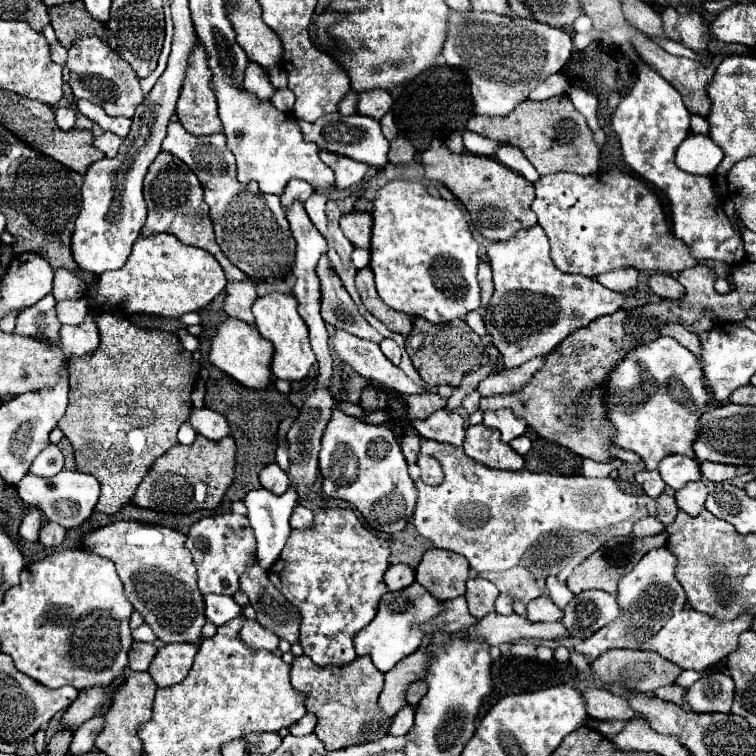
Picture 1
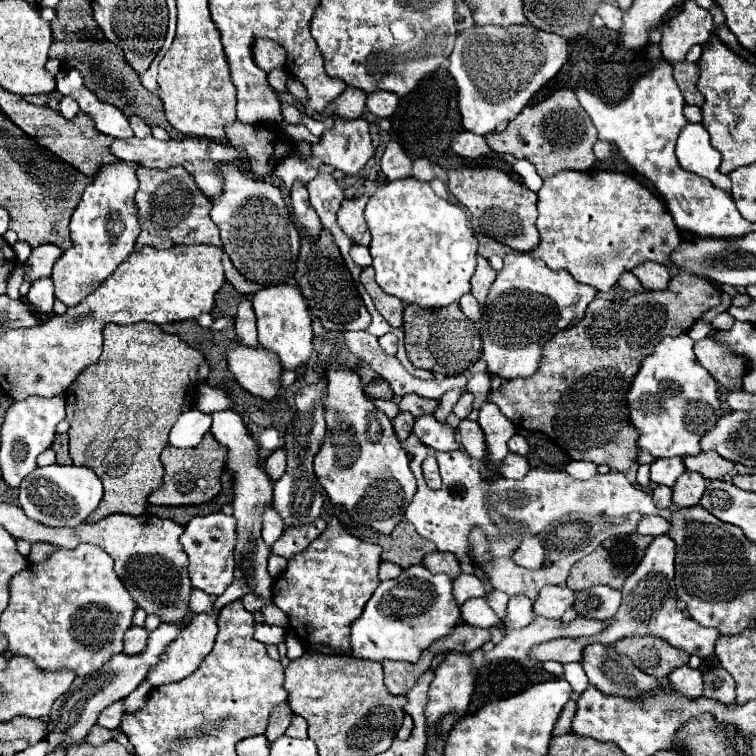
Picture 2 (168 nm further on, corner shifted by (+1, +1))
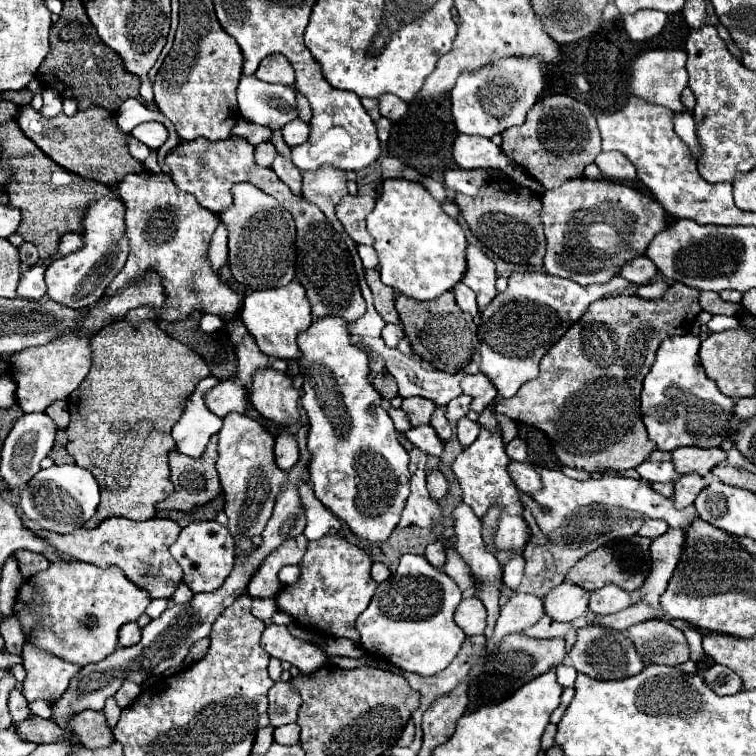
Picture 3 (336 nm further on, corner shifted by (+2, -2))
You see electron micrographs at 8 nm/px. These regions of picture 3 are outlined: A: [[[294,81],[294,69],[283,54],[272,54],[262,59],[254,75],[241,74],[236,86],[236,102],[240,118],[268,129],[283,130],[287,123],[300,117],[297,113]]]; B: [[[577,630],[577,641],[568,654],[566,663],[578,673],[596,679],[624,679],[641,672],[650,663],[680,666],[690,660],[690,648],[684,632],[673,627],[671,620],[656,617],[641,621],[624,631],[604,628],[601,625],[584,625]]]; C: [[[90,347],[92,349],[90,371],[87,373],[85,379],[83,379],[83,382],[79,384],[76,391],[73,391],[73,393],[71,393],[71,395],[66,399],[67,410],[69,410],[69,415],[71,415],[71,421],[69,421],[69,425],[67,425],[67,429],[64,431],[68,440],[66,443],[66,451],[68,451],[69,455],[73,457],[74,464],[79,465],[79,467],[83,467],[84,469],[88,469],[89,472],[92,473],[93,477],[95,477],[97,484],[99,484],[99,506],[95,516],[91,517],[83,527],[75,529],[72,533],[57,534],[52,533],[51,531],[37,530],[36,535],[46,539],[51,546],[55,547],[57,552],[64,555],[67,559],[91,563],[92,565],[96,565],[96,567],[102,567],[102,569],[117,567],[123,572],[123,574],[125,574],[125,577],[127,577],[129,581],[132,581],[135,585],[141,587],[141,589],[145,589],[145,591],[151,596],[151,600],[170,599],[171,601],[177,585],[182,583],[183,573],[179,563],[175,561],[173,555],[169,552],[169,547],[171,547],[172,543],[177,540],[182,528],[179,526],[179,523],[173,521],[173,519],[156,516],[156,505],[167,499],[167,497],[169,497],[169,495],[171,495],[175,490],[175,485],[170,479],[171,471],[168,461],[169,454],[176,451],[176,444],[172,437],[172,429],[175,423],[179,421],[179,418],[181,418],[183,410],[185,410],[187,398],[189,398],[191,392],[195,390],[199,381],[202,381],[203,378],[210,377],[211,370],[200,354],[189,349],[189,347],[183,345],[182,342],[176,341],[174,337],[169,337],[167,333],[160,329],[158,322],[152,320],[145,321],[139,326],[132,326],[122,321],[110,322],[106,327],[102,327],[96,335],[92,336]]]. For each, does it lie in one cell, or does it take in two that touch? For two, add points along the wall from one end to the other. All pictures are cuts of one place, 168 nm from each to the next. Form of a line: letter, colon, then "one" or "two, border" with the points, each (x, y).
A: two, border (254, 76), (266, 82), (293, 86)
B: two, border (628, 630), (627, 635), (645, 666)
C: two, border (156, 516), (145, 519), (132, 519), (117, 515), (105, 518), (93, 528), (83, 527)

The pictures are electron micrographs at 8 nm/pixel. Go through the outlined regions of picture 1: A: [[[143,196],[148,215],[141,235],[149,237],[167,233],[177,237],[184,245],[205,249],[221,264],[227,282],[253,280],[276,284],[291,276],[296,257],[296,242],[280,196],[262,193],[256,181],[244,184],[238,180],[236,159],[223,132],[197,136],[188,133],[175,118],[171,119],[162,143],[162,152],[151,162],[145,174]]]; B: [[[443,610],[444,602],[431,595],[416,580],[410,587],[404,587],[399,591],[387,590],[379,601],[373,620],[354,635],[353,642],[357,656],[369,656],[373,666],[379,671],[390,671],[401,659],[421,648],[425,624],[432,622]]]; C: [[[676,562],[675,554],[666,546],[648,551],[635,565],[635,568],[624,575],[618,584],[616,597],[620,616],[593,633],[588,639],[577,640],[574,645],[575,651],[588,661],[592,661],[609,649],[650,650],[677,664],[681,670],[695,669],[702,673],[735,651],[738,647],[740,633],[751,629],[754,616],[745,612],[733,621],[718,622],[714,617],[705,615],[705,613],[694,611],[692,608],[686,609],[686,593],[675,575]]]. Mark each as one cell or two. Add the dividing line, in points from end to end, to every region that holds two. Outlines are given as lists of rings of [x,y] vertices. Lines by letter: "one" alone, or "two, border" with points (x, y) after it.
A: two, border (162, 152), (179, 157), (198, 178), (219, 248), (252, 279)
B: one
C: one

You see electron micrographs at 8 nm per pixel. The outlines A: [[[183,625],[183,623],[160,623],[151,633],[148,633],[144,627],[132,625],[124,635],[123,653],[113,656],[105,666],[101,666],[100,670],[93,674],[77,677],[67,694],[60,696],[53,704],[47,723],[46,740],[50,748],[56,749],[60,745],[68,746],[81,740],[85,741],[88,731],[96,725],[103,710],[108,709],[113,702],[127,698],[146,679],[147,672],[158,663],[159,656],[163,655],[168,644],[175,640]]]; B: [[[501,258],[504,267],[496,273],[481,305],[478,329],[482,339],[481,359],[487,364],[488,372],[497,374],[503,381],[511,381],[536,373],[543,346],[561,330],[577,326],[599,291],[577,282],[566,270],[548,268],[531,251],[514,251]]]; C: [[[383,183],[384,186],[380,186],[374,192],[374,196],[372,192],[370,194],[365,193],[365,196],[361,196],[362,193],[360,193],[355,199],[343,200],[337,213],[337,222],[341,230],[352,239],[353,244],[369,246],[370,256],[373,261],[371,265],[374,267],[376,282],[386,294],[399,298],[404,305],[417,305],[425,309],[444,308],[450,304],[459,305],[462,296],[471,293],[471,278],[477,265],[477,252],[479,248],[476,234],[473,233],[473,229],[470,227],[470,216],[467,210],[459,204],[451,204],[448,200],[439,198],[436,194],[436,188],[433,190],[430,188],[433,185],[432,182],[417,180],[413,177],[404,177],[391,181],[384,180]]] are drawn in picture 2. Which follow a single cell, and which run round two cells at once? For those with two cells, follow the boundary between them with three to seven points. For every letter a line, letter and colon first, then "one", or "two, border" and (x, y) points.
A: two, border (149, 633), (147, 643), (140, 653), (123, 653)
B: one
C: two, border (369, 194), (363, 211), (370, 234), (369, 245)

